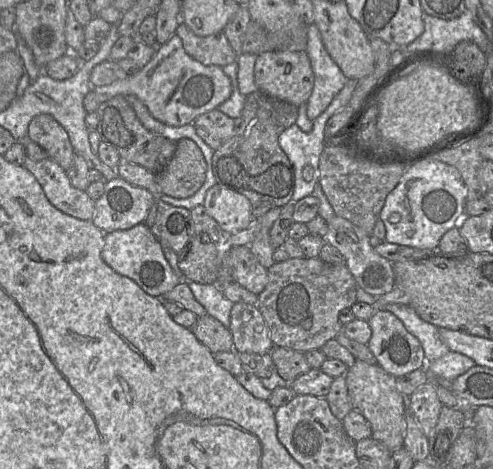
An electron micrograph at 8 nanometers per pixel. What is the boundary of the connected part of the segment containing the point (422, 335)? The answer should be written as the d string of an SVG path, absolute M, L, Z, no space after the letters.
M388 304L383 309L394 314L407 331L417 338L423 348L426 362L432 362L450 351L440 338L439 327L421 319L411 306Z

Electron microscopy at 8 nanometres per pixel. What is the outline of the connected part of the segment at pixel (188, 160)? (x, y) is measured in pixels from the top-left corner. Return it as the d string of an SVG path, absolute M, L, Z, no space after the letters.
M181 138L177 141L175 152L168 164L154 175L160 194L173 198L188 198L194 195L205 181L205 158L192 139Z

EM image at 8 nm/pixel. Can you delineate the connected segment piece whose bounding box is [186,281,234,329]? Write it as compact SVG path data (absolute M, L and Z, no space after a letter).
M186 282L194 298L205 308L207 314L229 329L230 312L234 303L223 295L221 288L217 284Z

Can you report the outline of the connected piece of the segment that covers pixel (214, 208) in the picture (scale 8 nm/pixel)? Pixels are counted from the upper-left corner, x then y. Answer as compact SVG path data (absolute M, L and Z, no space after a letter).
M217 183L207 190L203 206L225 233L246 228L252 219L247 197Z

